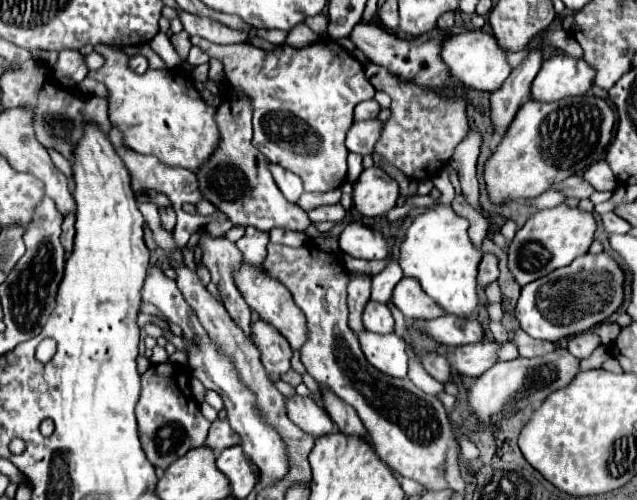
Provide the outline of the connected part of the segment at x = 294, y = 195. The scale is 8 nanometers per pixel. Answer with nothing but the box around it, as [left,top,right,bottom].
[269,164,303,202]

